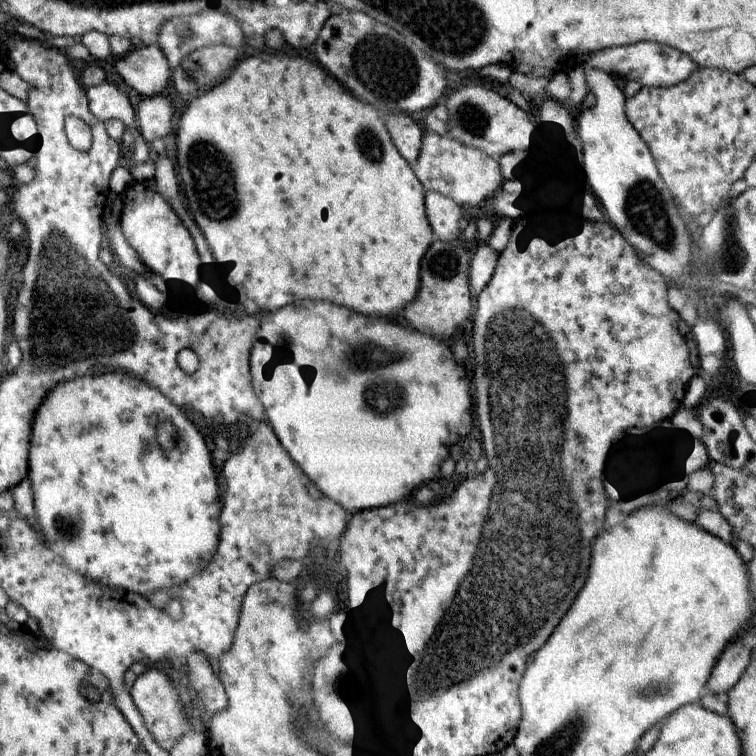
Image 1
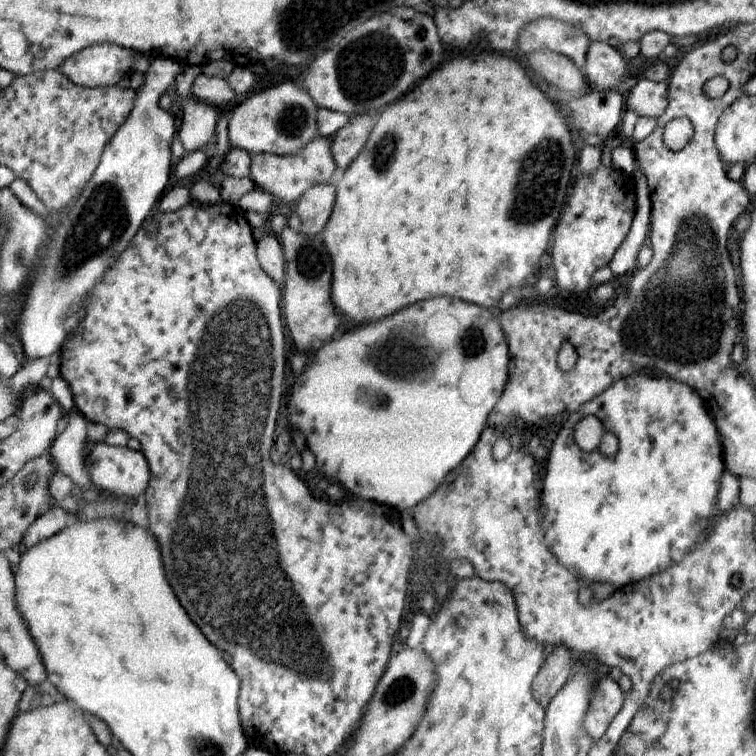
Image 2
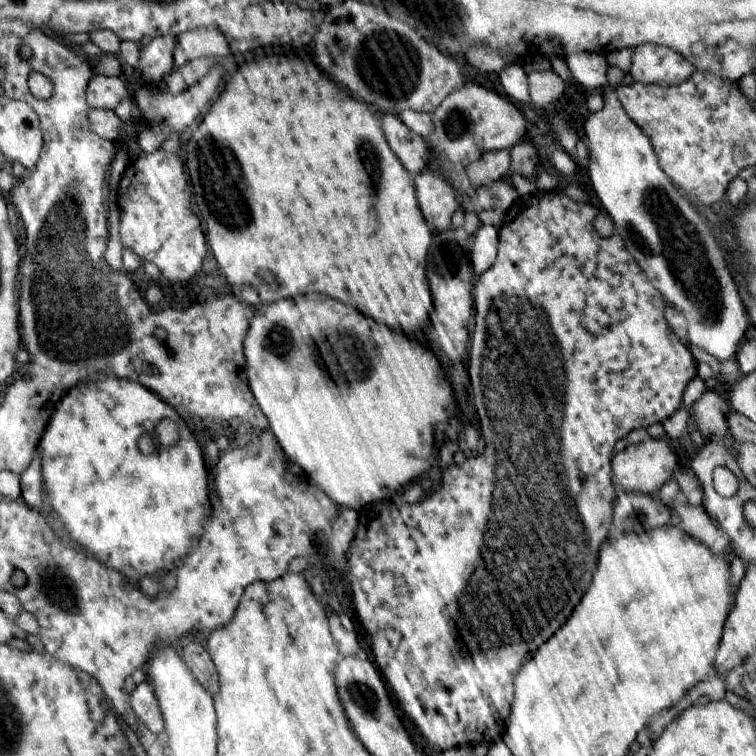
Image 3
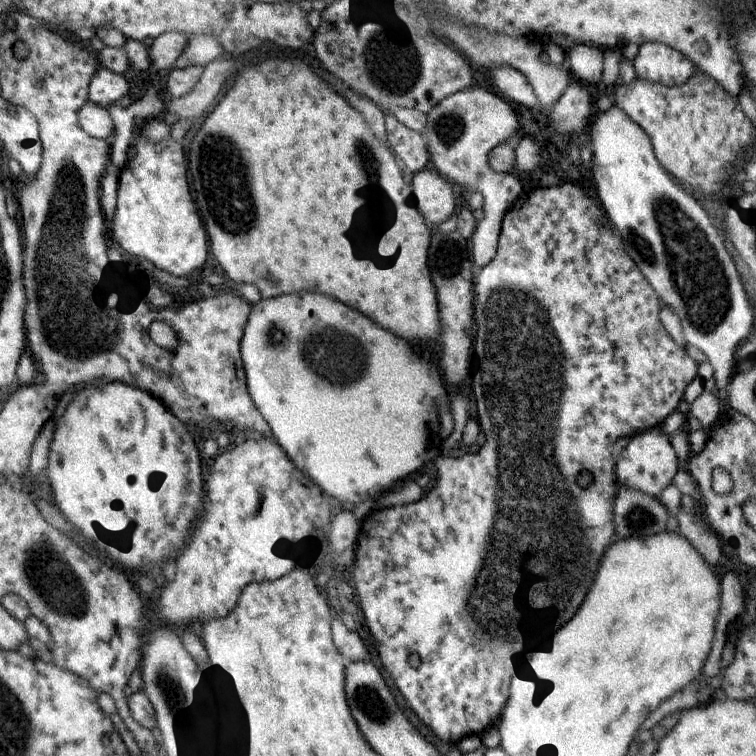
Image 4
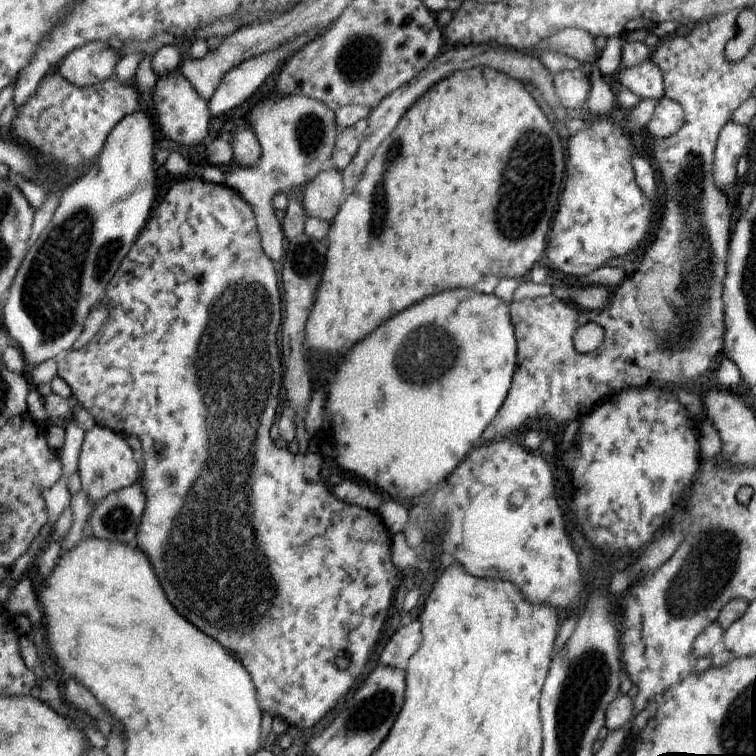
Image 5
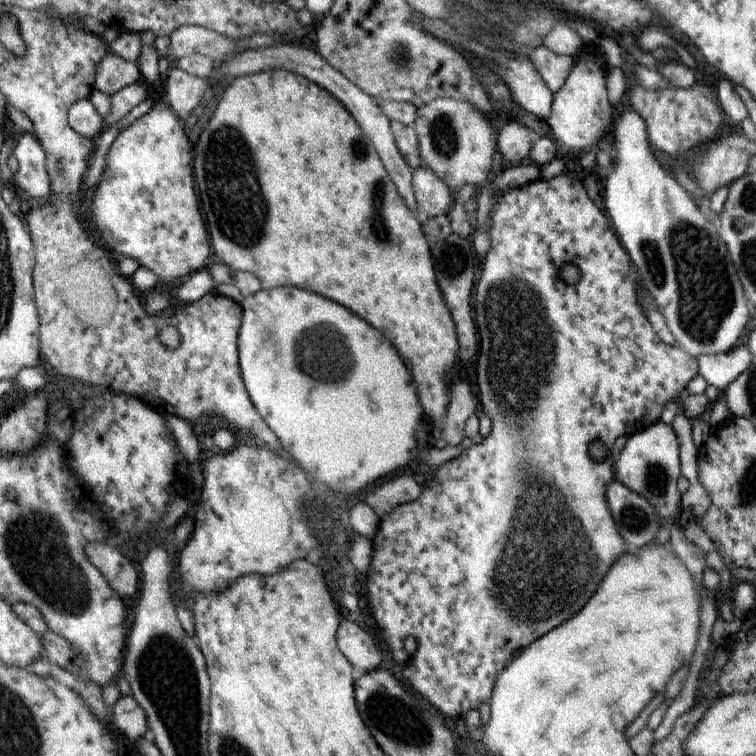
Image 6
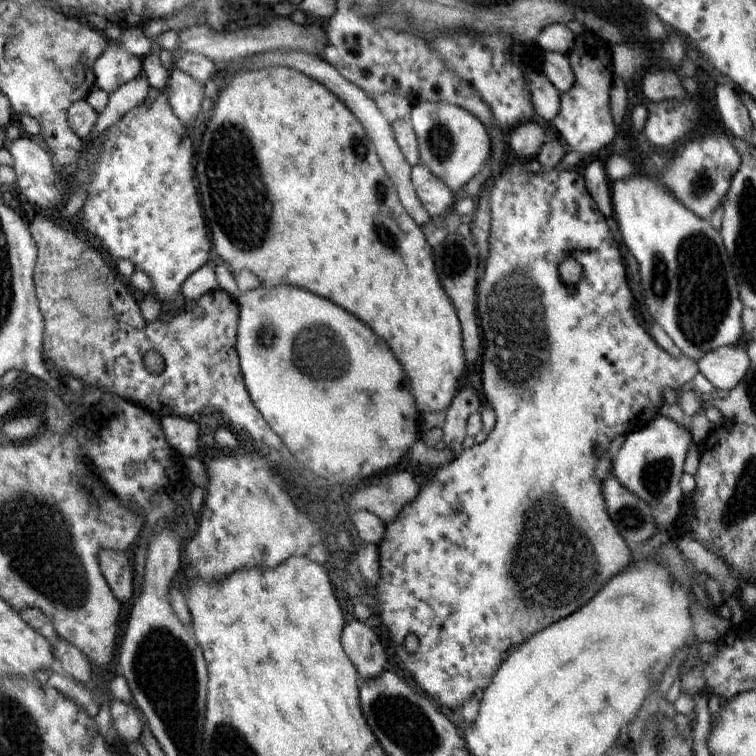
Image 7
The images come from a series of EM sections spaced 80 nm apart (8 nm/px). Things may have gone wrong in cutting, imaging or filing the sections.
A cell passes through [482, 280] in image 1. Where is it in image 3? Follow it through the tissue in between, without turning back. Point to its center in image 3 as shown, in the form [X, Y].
[484, 248]

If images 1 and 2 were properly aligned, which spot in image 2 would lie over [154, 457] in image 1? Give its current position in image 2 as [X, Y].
[601, 457]

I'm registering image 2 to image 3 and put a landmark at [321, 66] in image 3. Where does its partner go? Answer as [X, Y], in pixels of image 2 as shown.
[434, 66]

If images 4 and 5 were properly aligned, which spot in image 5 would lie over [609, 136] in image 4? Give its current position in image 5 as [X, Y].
[146, 136]

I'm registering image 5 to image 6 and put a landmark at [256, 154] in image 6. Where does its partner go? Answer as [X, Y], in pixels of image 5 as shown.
[499, 154]

